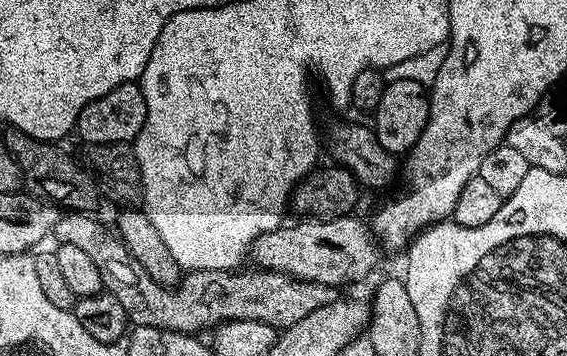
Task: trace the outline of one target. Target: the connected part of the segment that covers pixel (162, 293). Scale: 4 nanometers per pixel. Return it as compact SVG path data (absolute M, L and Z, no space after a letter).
M65 212L58 217L53 228L52 237L58 243L66 242L75 244L75 248L87 252L91 260L95 260L95 268L99 268L104 289L123 304L123 312L127 312L130 323L133 326L150 326L151 328L163 328L174 330L184 334L196 335L197 330L208 331L216 328L223 322L231 320L259 320L263 324L271 324L278 331L286 330L291 324L299 324L303 316L311 316L311 312L318 311L335 300L334 287L327 284L315 284L311 280L299 280L289 274L280 274L274 270L262 270L246 268L235 270L191 270L182 277L176 286L170 288L159 284L147 274L147 268L131 256L131 252L121 241L120 237L112 229L103 226L92 213L89 212Z

